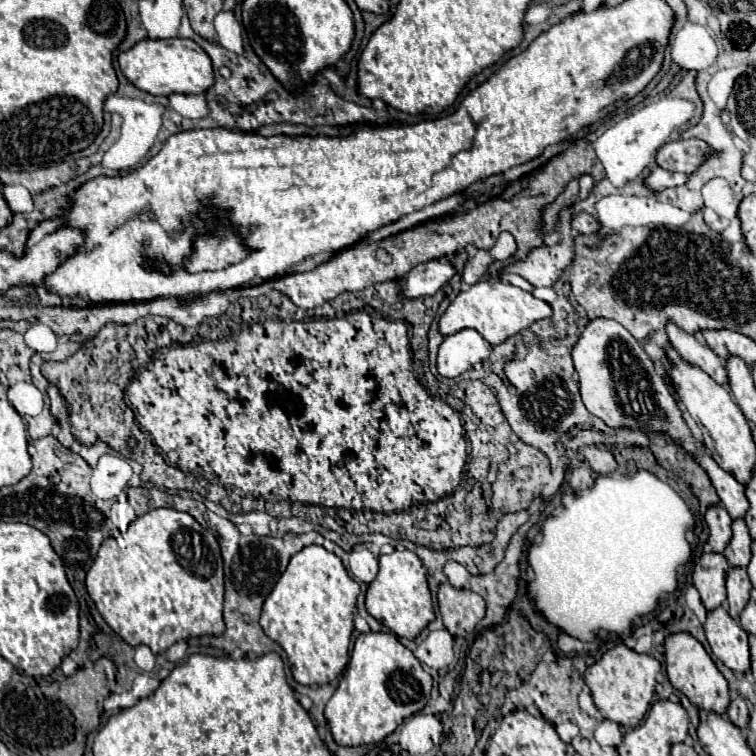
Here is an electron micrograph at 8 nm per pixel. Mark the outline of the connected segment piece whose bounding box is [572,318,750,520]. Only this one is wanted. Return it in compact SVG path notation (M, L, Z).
M604 318L592 320L584 328L580 340L576 342L572 358L574 358L574 368L580 376L580 394L584 406L594 416L604 420L612 428L626 426L640 432L666 432L678 444L682 444L690 454L692 450L696 450L700 466L708 470L708 476L732 520L746 516L750 504L744 494L744 486L740 486L732 478L732 474L720 470L720 466L716 466L712 456L706 454L706 448L692 436L688 424L682 418L682 410L678 406L678 400L674 398L672 388L666 384L664 378L660 378L654 372L654 364L644 352L642 344L636 342L636 338L632 338L632 334L628 334L628 330L622 324Z

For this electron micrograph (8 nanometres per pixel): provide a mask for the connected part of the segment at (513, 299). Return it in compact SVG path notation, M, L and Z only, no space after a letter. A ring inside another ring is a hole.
M480 280L470 290L460 292L456 300L448 306L444 316L440 318L440 332L444 336L456 334L464 328L474 328L478 330L492 346L502 344L506 338L518 334L520 330L530 328L536 320L550 318L552 308L544 300L534 298L530 292L524 292L512 284L502 284L500 280Z

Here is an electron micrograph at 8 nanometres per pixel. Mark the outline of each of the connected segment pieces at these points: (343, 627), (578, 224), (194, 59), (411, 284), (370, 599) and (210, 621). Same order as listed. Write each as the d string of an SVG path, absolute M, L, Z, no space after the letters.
M306 546L292 556L286 572L264 602L260 626L282 646L296 682L328 684L346 668L354 610L360 586L350 578L342 560L322 546Z
M578 214L572 220L572 226L576 228L578 234L596 234L600 230L600 222L592 218L590 214Z
M184 38L172 40L142 40L132 50L118 56L122 74L140 90L150 92L152 96L170 96L170 94L206 94L214 84L212 60L204 50Z
M424 262L406 274L406 286L402 286L402 294L406 298L434 296L444 284L452 280L456 274L456 266L450 262Z
M396 550L390 556L380 556L380 570L374 582L368 584L366 610L396 636L416 640L420 632L434 620L434 606L426 582L426 568L410 550Z
M156 508L137 517L125 533L125 548L106 538L88 570L86 588L102 618L124 642L146 644L154 654L178 638L224 632L224 576L216 536L174 508Z

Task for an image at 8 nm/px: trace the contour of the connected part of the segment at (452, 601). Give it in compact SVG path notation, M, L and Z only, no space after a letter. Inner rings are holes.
M444 582L438 590L438 608L446 630L452 636L470 636L484 618L486 602L472 590L456 590Z

